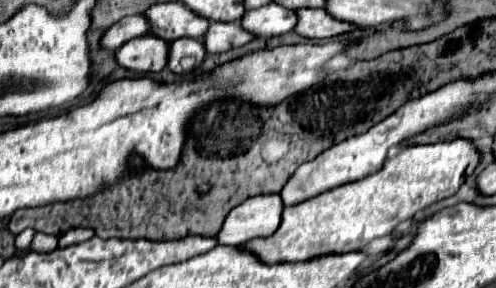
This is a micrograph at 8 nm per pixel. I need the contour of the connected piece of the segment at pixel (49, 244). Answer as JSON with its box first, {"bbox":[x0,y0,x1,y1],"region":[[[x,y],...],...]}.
{"bbox":[16,233,58,256],"region":[[[36,233],[34,239],[32,239],[32,245],[30,245],[30,251],[18,251],[16,256],[23,256],[26,255],[26,253],[32,253],[32,251],[48,253],[48,251],[54,251],[56,245],[58,245],[58,237],[46,235],[46,233]]]}

